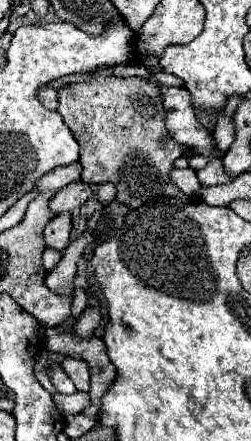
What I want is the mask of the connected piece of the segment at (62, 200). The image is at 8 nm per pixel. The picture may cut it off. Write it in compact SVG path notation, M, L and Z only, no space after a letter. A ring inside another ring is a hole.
M83 181L77 183L69 183L67 187L59 189L51 199L49 199L49 209L53 215L65 213L65 211L73 211L77 207L81 207L91 195L91 187Z

